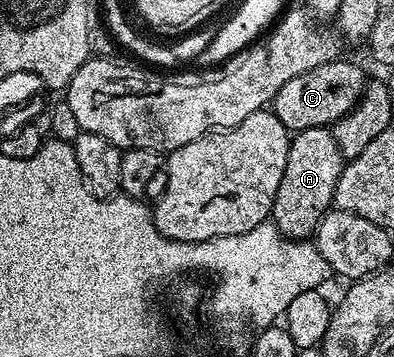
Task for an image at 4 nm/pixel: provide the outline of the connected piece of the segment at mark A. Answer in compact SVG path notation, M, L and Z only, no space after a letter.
M328 127L294 131L289 144L289 156L285 160L285 176L281 176L270 216L270 221L274 222L284 238L307 240L314 235L323 215L332 209L335 185L344 165L341 148L337 148L337 140L333 140Z

